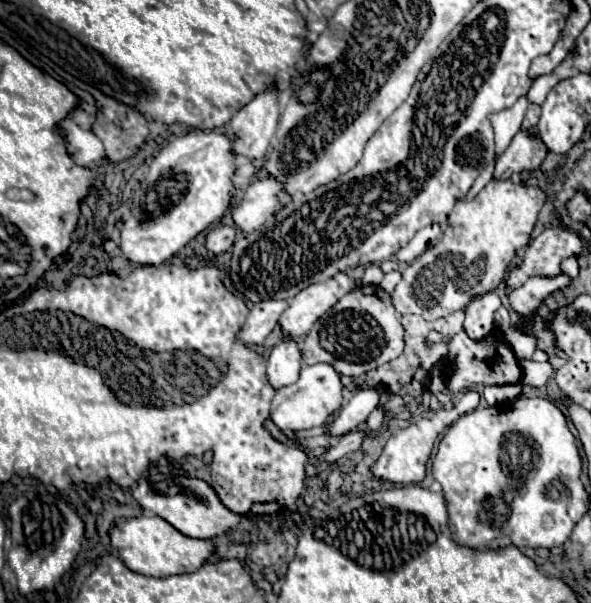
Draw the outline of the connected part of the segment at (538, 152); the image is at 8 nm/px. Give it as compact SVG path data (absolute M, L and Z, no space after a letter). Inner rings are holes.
M531 103L519 133L513 137L513 141L509 143L505 153L497 157L497 165L495 165L497 179L509 179L513 171L523 171L523 167L535 167L535 171L537 171L541 167L541 163L545 161L549 149L543 145L543 141L539 137L533 137L529 133L529 129L537 125L539 113L541 113L541 107Z

